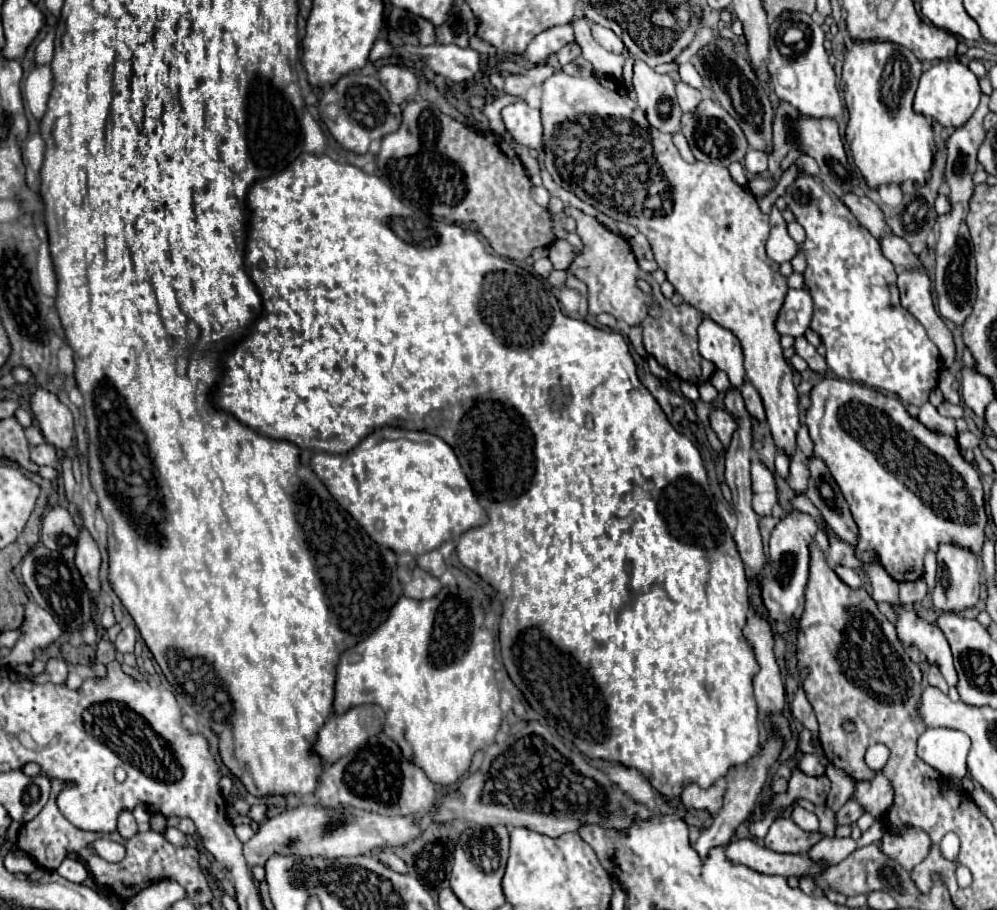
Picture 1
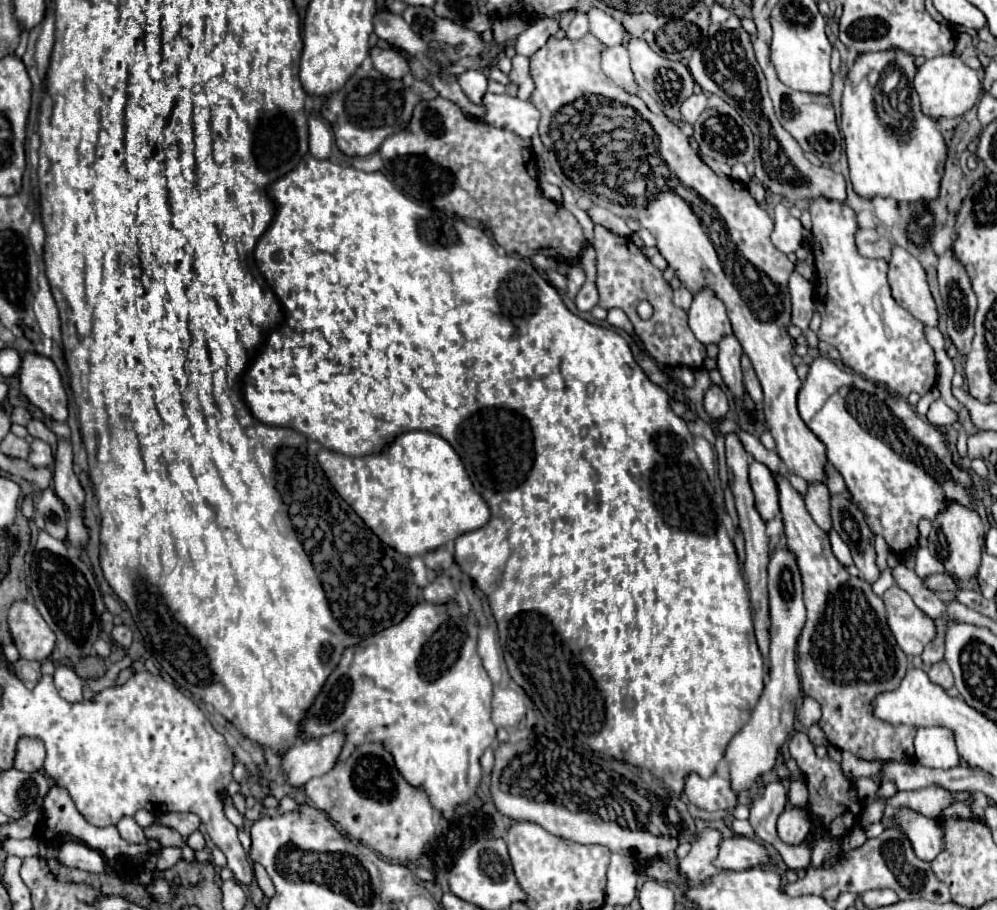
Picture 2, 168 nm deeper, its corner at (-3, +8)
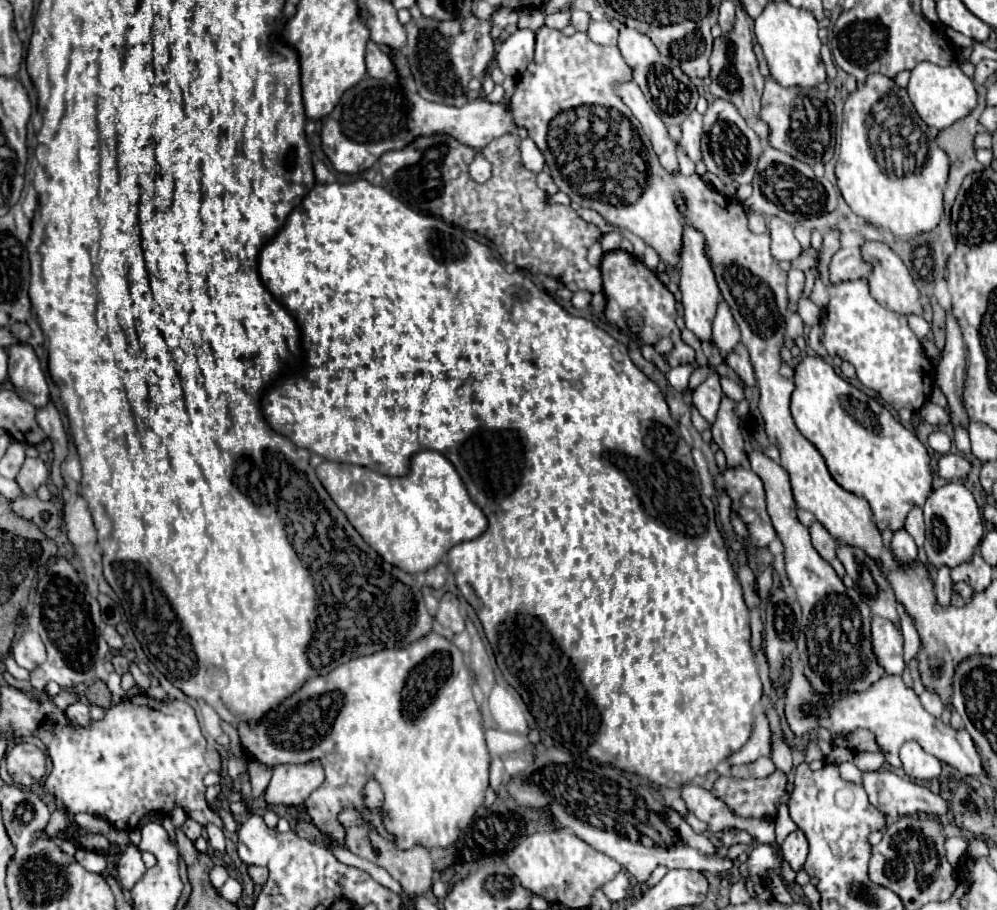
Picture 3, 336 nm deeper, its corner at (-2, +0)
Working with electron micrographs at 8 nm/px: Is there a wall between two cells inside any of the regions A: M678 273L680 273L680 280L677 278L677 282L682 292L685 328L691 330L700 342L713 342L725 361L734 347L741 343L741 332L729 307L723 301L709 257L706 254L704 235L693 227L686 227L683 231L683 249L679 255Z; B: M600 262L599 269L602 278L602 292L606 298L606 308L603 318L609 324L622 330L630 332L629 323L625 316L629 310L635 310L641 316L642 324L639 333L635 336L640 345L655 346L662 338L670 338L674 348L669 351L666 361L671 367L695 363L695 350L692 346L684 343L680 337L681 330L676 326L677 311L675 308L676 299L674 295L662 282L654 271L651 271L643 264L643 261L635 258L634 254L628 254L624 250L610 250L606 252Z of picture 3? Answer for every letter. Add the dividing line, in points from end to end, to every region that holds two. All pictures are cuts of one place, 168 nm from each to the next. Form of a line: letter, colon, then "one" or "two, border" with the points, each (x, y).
A: two, border (722, 301), (717, 306), (712, 322), (711, 341)
B: one

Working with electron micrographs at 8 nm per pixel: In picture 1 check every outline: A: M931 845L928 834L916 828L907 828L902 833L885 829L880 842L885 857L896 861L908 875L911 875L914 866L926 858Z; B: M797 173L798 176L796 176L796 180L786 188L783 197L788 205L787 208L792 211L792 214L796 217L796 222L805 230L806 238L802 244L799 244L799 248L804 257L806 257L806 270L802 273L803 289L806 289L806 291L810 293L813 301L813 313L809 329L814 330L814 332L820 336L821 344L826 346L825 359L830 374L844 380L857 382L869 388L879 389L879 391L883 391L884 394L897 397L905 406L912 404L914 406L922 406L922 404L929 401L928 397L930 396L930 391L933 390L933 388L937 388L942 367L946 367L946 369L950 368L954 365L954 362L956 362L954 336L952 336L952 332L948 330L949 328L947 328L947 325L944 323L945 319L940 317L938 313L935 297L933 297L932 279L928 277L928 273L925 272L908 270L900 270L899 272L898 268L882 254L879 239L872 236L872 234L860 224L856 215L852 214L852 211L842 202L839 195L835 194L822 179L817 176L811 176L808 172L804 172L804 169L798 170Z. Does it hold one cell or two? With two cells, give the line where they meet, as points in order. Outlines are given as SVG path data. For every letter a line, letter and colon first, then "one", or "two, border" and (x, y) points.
A: one
B: two, border (898, 271), (896, 284), (899, 302), (915, 317), (927, 337), (937, 347), (942, 366)

